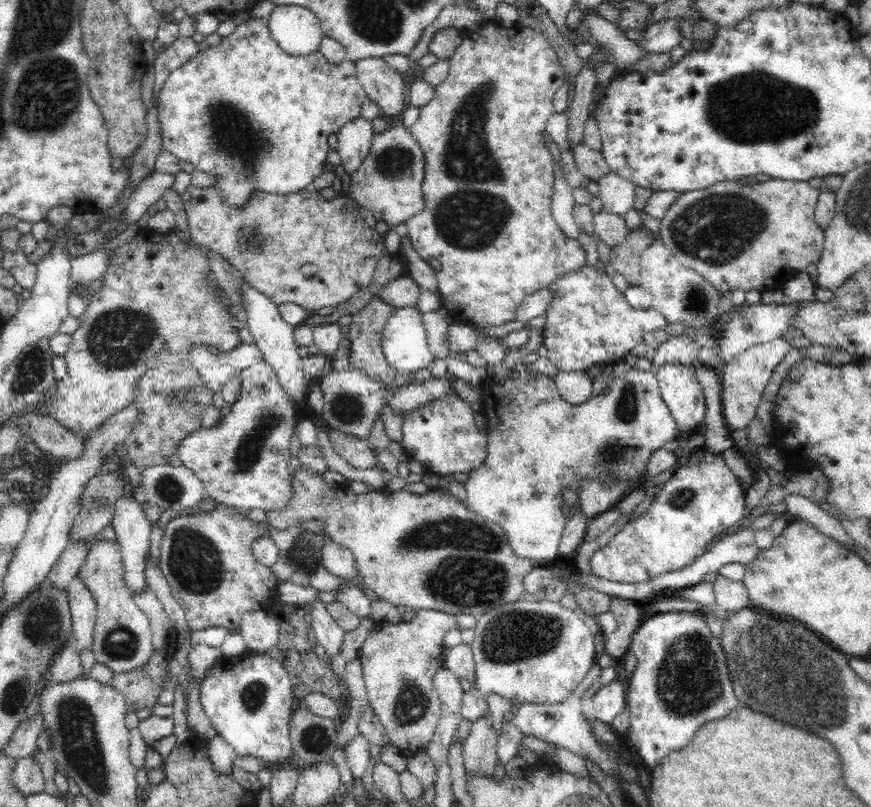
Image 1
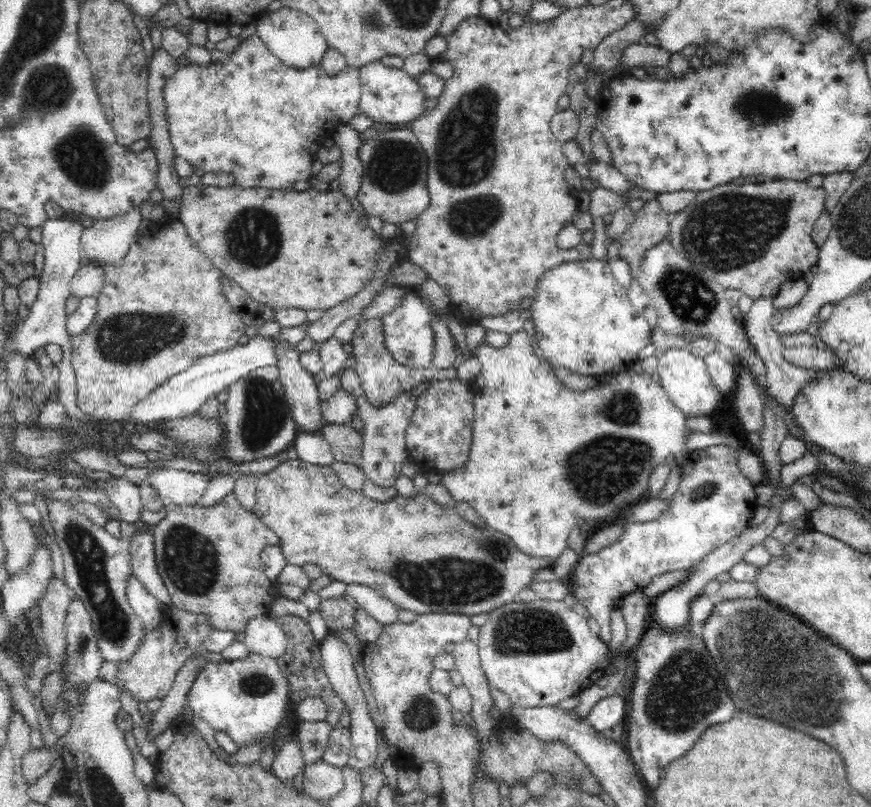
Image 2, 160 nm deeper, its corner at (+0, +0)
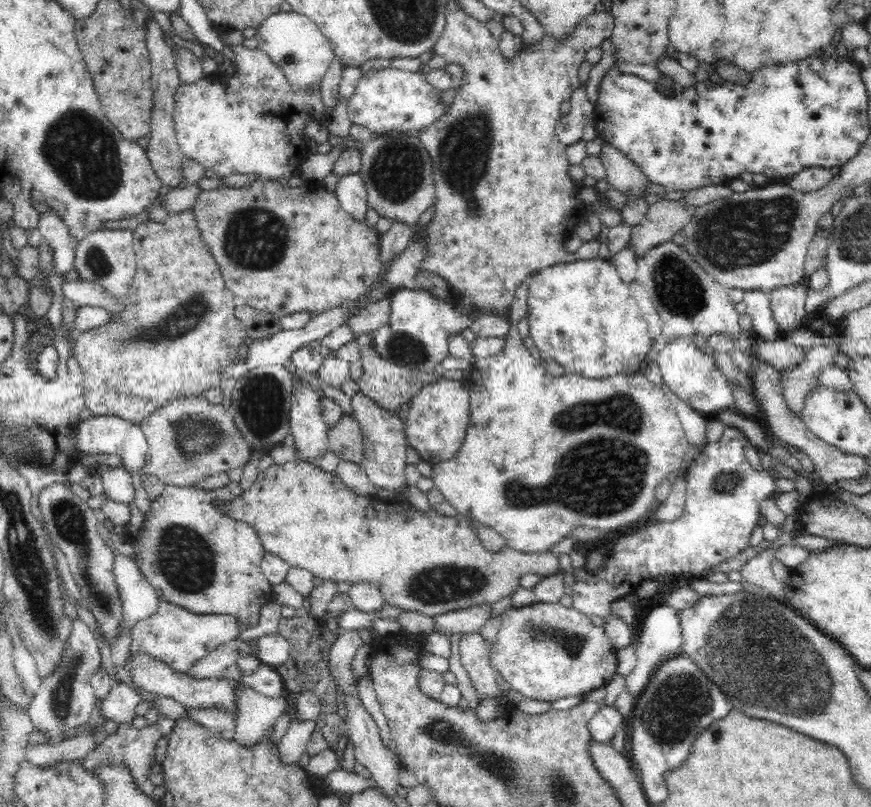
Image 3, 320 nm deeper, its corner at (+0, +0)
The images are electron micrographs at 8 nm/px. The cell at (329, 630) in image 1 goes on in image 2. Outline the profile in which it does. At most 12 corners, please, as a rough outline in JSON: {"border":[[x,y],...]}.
{"border":[[327,633],[321,665],[350,716],[347,764],[371,767],[378,734],[348,645]]}

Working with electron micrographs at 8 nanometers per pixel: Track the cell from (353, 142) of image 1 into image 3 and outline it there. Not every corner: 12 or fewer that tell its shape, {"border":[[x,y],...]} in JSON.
{"border":[[359,173],[339,177],[335,195],[352,219],[365,223],[367,190]]}

